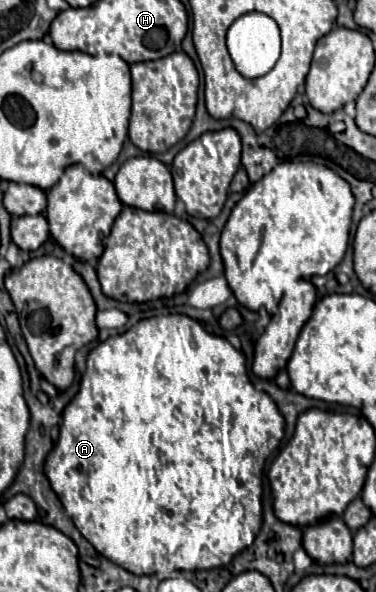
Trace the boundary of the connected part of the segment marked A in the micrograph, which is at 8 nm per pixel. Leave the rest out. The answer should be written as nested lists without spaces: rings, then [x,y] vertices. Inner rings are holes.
[[[169,314],[169,316],[155,316],[145,318],[137,326],[125,330],[119,336],[111,336],[93,348],[87,356],[87,368],[81,376],[79,392],[63,410],[63,420],[59,428],[59,440],[55,456],[47,456],[45,460],[45,474],[55,490],[57,498],[61,500],[65,512],[71,516],[77,530],[95,546],[95,550],[111,560],[113,564],[137,574],[159,574],[159,572],[175,572],[175,570],[211,570],[219,566],[227,566],[233,556],[249,544],[253,544],[263,516],[263,464],[267,456],[279,446],[285,432],[285,418],[281,416],[273,398],[257,390],[245,366],[245,356],[237,350],[227,338],[209,334],[201,322],[185,316],[185,314]]]

